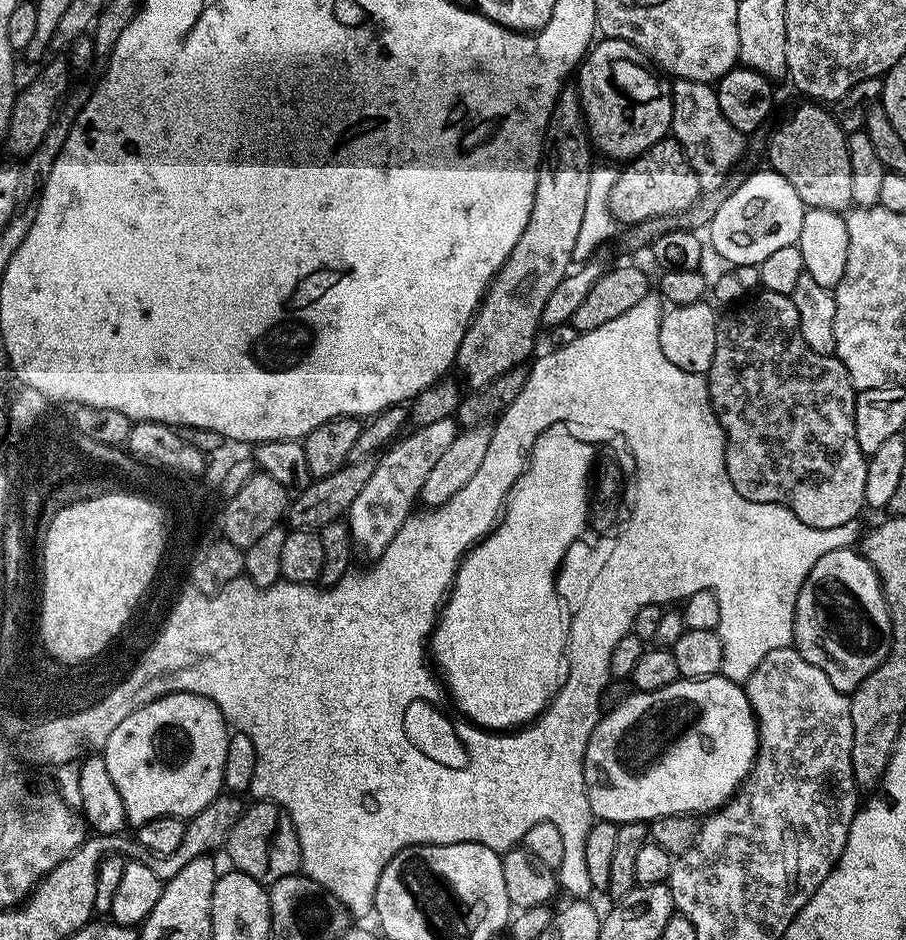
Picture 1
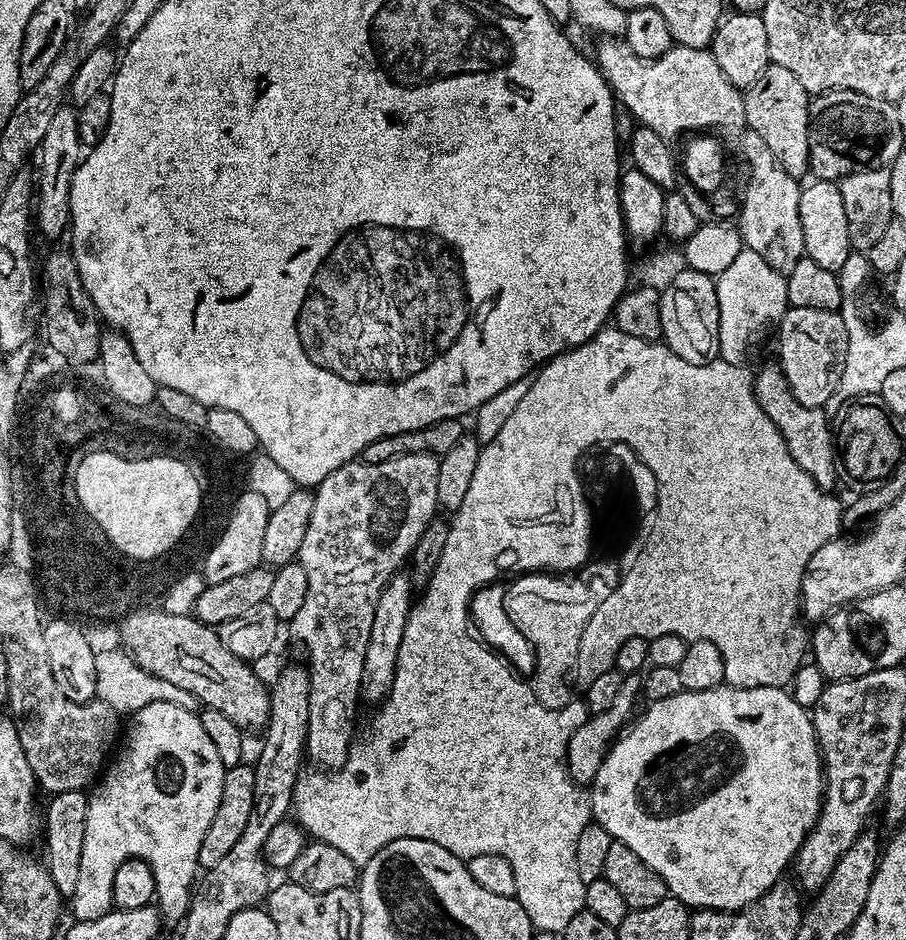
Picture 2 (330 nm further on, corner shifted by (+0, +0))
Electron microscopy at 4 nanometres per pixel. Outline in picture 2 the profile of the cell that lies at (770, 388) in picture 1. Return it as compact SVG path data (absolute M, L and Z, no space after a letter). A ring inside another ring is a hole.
M772 362L772 364L766 365L760 373L757 371L754 383L756 397L762 410L766 410L770 422L774 422L774 426L778 426L778 430L782 434L790 454L798 462L798 466L802 466L802 470L806 470L814 478L814 482L819 488L832 490L832 487L837 487L834 428L830 423L830 416L828 420L827 411L824 408L802 406L802 402L798 402L798 398L794 398L779 363Z

